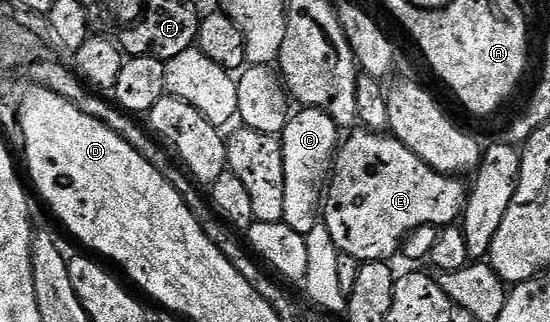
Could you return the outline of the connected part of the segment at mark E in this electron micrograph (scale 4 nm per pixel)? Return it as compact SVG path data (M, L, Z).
M356 127L339 142L335 152L322 202L322 224L330 231L330 239L334 239L341 253L354 255L354 259L361 263L391 262L392 256L401 252L404 242L416 228L423 225L447 227L461 220L469 186L460 181L463 180L459 176L430 168L425 161L418 159L418 155L414 155L414 151L387 132Z

